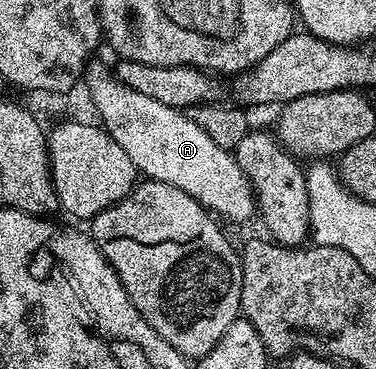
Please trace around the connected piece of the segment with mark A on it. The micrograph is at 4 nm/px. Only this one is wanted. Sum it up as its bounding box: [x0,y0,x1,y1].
[84,60,256,222]

